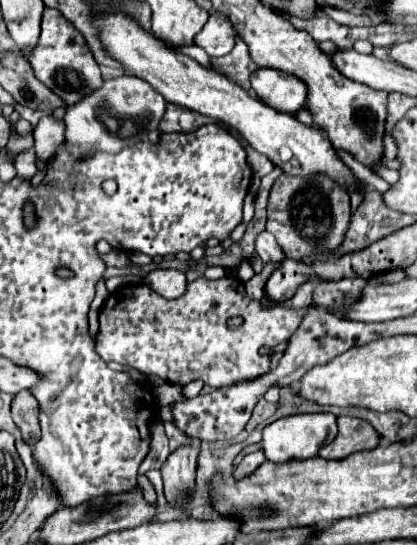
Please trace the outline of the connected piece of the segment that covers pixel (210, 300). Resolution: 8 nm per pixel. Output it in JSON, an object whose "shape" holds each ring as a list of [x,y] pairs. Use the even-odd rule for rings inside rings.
{"shape":[[[232,274],[208,280],[200,276],[190,282],[184,296],[178,300],[160,298],[146,284],[126,284],[112,292],[100,308],[100,328],[96,334],[96,352],[104,362],[118,362],[130,366],[144,374],[158,374],[170,384],[188,384],[192,380],[202,380],[210,388],[230,386],[242,380],[254,380],[268,372],[270,354],[260,354],[260,348],[274,350],[280,342],[286,342],[300,326],[306,308],[294,310],[288,306],[262,306],[260,300],[254,300],[246,294],[244,282]],[[232,316],[242,316],[244,324],[238,330],[228,330],[226,322]]]}

